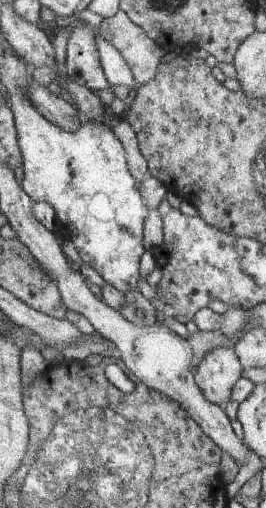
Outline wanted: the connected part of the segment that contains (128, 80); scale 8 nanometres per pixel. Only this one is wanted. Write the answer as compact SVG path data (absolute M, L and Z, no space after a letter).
M98 30L97 48L99 48L99 60L105 72L105 78L109 82L109 86L113 87L138 87L133 72L122 56L122 53L111 43L102 38L100 30Z

